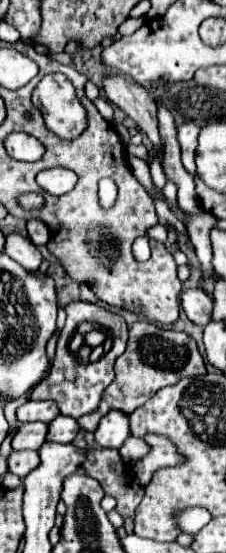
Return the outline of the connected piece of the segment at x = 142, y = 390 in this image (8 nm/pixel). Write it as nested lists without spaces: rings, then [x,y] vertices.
[[[134,322],[130,326],[126,352],[116,360],[114,370],[116,370],[116,378],[104,390],[98,410],[78,418],[78,424],[86,432],[94,432],[98,428],[100,418],[106,416],[110,410],[122,410],[126,414],[132,414],[138,406],[142,406],[160,388],[176,384],[178,380],[182,380],[186,376],[206,374],[206,366],[198,352],[198,346],[188,334],[176,332],[176,330],[162,330],[152,322]]]

